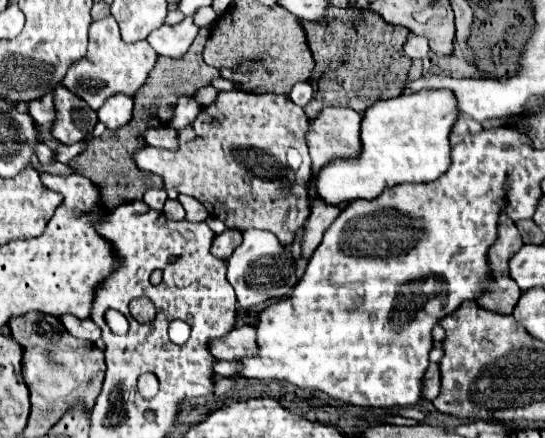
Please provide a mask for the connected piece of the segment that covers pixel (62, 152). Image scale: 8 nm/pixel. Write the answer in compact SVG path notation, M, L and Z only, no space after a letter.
M86 140L73 145L61 145L60 150L54 151L55 161L62 162L63 164L68 164L72 156L76 156L78 152L82 152L86 147Z

